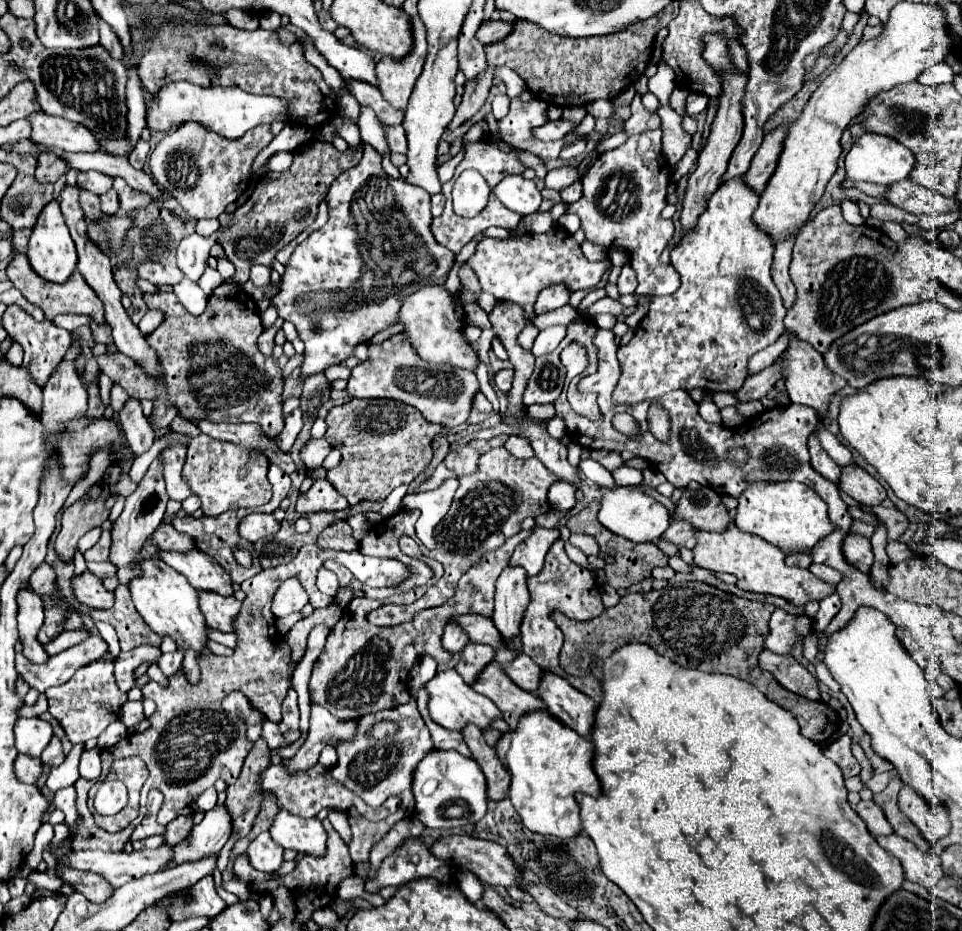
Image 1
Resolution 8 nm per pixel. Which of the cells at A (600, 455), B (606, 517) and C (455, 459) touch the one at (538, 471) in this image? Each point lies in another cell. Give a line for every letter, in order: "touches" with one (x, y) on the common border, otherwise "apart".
A: apart
B: apart
C: touches (474, 472)

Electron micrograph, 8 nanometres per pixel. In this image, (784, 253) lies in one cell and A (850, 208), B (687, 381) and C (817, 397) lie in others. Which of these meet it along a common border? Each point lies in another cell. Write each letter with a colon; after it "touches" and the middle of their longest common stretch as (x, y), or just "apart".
A: apart
B: touches (773, 281)
C: apart

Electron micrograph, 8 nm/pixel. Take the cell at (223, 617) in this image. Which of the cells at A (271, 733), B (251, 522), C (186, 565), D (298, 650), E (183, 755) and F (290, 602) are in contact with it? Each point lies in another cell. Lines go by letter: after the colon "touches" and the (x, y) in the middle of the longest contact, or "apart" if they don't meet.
A: apart
B: apart
C: touches (215, 592)
D: apart
E: touches (239, 610)
F: apart

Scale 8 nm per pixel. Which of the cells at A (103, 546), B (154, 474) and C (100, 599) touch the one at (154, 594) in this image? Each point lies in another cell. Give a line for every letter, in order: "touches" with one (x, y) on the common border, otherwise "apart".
A: apart
B: touches (138, 572)
C: apart

